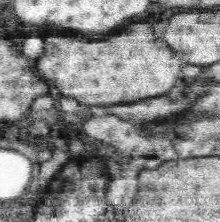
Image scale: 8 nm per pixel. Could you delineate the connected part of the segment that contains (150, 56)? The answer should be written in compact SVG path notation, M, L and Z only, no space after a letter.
M147 22L131 24L121 34L99 42L101 44L93 44L93 42L85 42L81 38L69 38L69 36L45 38L45 54L37 60L39 76L55 84L55 88L59 88L61 96L65 98L75 98L81 104L103 104L103 106L127 104L127 102L137 102L141 98L153 98L153 96L165 94L183 76L181 70L183 58L175 54L163 40L159 40Z

